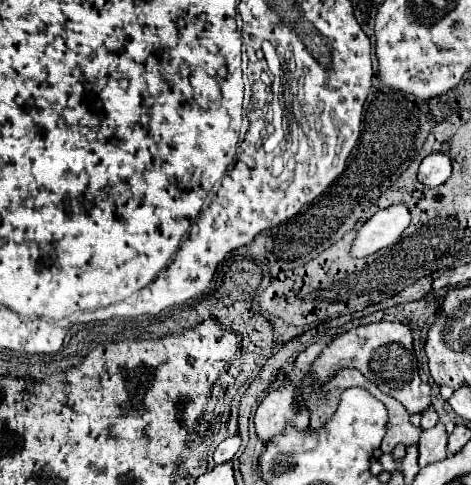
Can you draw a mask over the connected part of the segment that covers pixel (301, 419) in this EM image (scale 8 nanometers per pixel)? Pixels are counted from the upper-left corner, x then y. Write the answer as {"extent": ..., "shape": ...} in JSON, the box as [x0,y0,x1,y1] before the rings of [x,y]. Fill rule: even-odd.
{"extent":[255,381,309,443],"shape":[[[283,381],[281,389],[265,395],[255,411],[255,429],[263,443],[269,443],[275,435],[283,433],[287,423],[295,423],[295,429],[305,429],[309,425],[309,413],[295,405],[295,385]]]}

